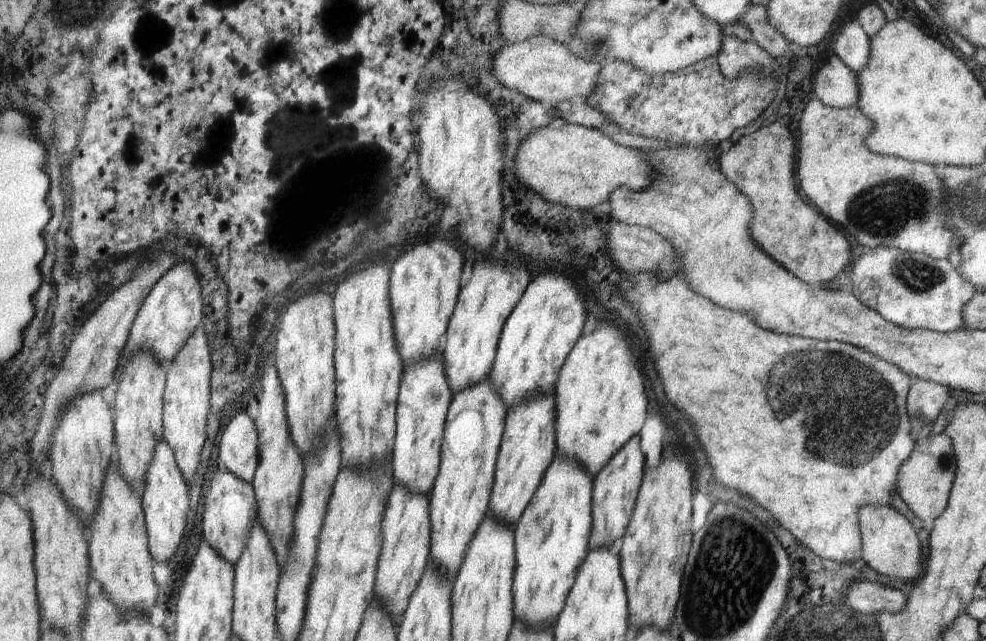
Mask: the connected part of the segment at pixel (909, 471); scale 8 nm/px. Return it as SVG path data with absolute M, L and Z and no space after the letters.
M943 432L916 442L915 448L899 465L894 490L915 518L929 524L946 507L955 474L955 457L949 438Z

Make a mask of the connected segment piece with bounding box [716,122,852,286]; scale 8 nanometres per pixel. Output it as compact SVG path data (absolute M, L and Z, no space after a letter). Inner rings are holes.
M778 122L770 123L767 126L763 127L752 127L747 131L746 134L739 137L739 139L734 143L730 144L723 149L719 154L717 154L716 162L718 165L718 169L722 172L723 176L727 178L727 180L733 183L741 192L741 194L745 195L752 206L753 210L753 221L751 222L751 234L753 235L754 243L769 257L771 260L774 260L777 264L780 264L787 272L794 274L799 280L810 284L811 286L821 285L825 280L831 280L838 272L843 270L844 266L847 264L851 264L851 256L849 255L849 244L847 244L847 240L845 240L845 236L834 228L827 222L827 218L823 216L819 216L817 212L813 212L813 208L809 208L799 196L797 196L797 191L793 188L792 180L795 179L795 172L793 171L793 138L791 137L790 131L788 131L782 124Z

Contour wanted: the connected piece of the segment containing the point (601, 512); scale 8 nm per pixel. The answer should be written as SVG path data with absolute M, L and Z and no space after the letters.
M632 438L607 463L607 466L594 478L594 525L590 536L590 550L608 549L613 545L620 545L622 538L626 536L627 529L634 517L634 510L638 504L638 494L642 489L644 479L645 456L641 448L641 440Z

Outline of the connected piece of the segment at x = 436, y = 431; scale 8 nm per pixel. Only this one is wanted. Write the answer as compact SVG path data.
M442 354L405 366L398 396L396 445L392 458L394 484L406 487L414 495L430 496L442 464L442 442L450 404L454 399L444 373Z

